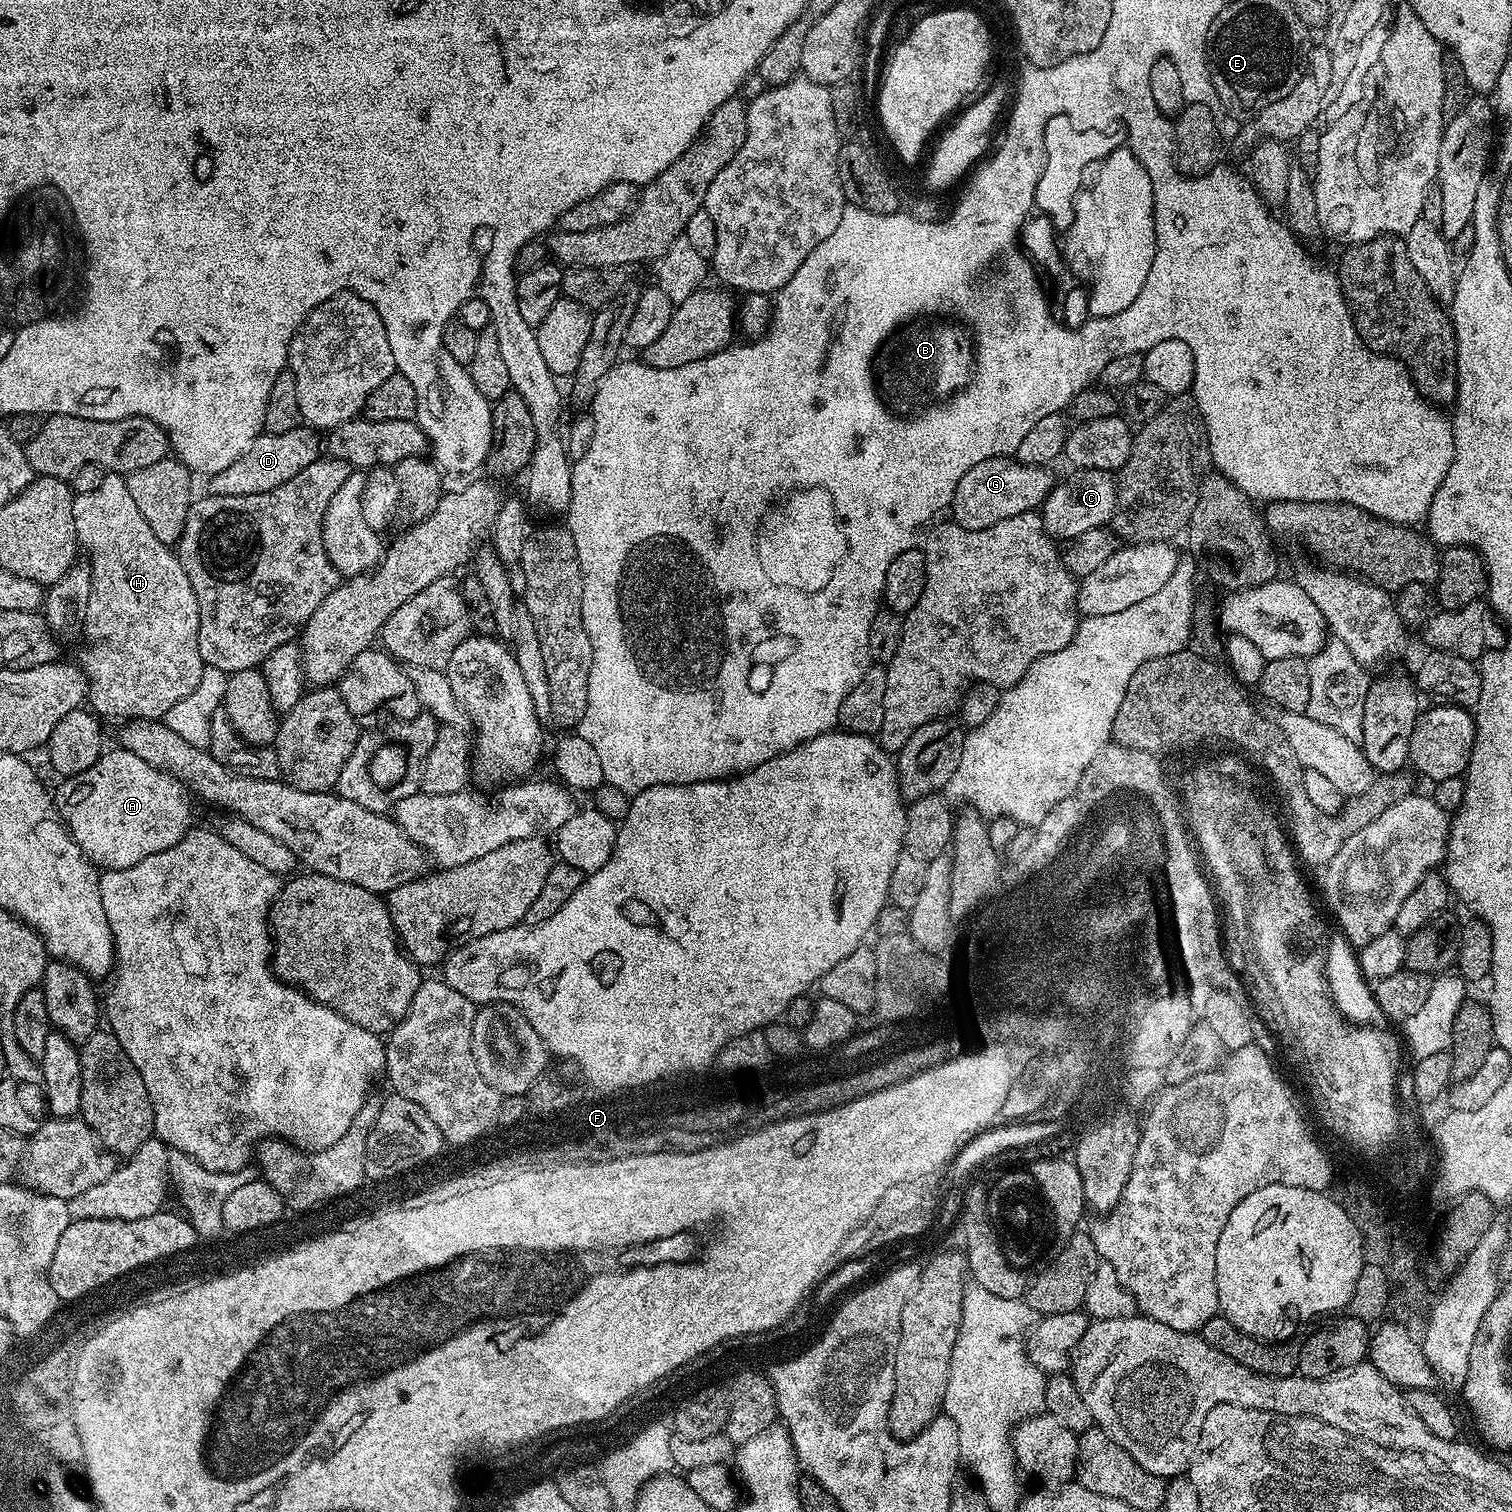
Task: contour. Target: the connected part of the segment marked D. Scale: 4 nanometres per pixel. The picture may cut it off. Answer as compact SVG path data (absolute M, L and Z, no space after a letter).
M307 426L294 430L286 430L286 434L270 434L264 432L238 458L238 462L226 466L226 470L218 470L207 481L207 491L213 496L241 496L242 494L262 494L266 490L274 490L282 486L282 482L290 482L294 474L302 474L310 462L321 459L322 440L315 431Z

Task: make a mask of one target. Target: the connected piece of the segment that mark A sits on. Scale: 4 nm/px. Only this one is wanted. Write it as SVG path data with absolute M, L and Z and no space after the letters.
M119 746L113 748L113 752L101 752L98 762L94 762L90 770L61 779L60 789L54 792L64 827L74 842L78 842L88 861L100 870L122 870L126 866L134 866L134 862L142 862L142 858L150 858L150 854L170 850L170 846L178 843L193 827L192 804L188 801L190 793L181 780L150 766L150 762L142 762L142 758L138 758L138 754L130 754L130 750Z

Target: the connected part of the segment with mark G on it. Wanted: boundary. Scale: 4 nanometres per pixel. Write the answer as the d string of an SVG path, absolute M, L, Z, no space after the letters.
M995 456L986 462L978 462L962 474L962 482L954 490L950 505L951 519L966 530L986 530L1002 518L1014 518L1014 514L1039 509L1052 493L1058 480L1048 473L1047 467L1039 464L1024 464L1012 456Z

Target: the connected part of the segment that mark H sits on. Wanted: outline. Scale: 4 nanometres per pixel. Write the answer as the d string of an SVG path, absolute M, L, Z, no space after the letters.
M105 474L98 490L90 490L90 494L81 496L73 495L72 509L74 510L74 530L79 547L88 551L86 561L92 568L92 585L90 586L90 606L86 606L86 618L84 619L83 635L92 639L92 645L78 657L78 663L88 678L87 703L91 711L97 717L113 716L119 722L129 720L158 720L174 706L174 702L182 702L194 686L198 686L198 678L202 678L202 670L206 667L204 659L198 654L198 626L200 625L200 611L198 610L198 598L194 598L194 590L190 586L190 578L186 578L186 570L180 564L179 555L169 545L158 542L154 530L150 530L146 518L142 518L142 510L134 503L130 494L130 486L127 479L120 474Z

